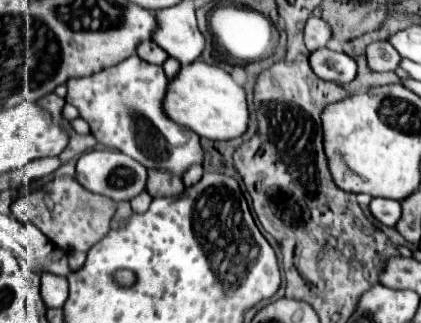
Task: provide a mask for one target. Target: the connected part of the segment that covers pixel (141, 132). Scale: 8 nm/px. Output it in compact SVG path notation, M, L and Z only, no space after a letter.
M130 56L128 60L104 68L90 78L72 78L66 86L66 102L80 110L80 118L90 124L90 130L100 144L124 152L146 168L168 168L180 176L188 166L202 162L200 138L192 130L172 122L164 112L162 104L168 78L160 66Z

